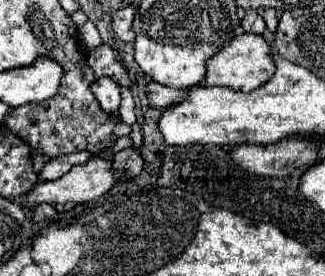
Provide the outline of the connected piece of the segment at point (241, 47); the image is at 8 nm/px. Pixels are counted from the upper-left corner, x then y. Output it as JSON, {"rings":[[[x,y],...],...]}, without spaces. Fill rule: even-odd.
{"rings":[[[243,33],[237,35],[227,47],[223,47],[217,55],[209,59],[207,65],[207,75],[203,85],[225,85],[235,91],[253,91],[265,81],[269,81],[271,73],[275,73],[275,61],[273,61],[273,43],[265,41],[263,35],[257,33]]]}

